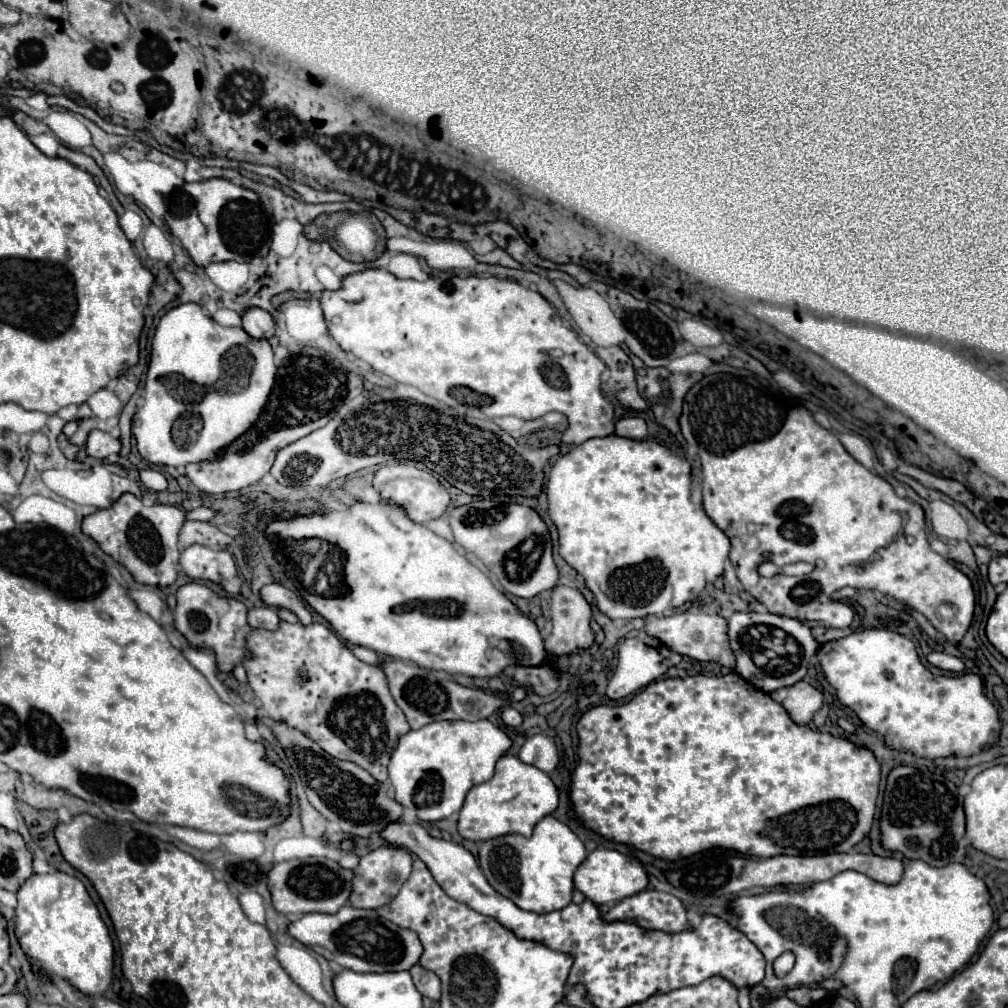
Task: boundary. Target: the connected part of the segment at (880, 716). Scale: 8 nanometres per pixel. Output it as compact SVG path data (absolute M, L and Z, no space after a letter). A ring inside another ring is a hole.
M866 628L862 632L852 632L840 640L822 644L816 656L826 680L836 688L840 702L852 708L864 726L880 732L890 750L912 752L918 758L974 756L986 746L996 744L1000 738L1002 720L998 718L994 704L984 694L982 678L978 674L934 676L926 666L922 666L914 644L894 630Z

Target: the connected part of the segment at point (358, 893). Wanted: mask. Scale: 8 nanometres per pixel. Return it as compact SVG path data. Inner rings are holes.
M382 846L366 856L360 858L360 864L354 868L354 878L352 878L352 894L348 898L348 904L354 908L380 908L388 902L394 900L396 892L400 892L400 884L408 880L412 872L412 856L404 848L394 848L394 846ZM388 874L390 874L390 884L388 884ZM390 894L390 900L388 900Z

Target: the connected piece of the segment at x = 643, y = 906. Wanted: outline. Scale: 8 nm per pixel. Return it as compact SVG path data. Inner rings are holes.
M642 890L630 898L624 898L604 914L604 920L634 922L644 930L662 932L684 932L692 928L684 904L676 896L658 890ZM638 916L642 916L642 920Z

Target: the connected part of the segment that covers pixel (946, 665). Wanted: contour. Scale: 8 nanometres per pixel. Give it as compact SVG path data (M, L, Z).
M930 652L926 656L926 660L940 668L940 670L946 670L946 672L962 672L964 670L964 662L956 656L950 656L950 654L944 654L944 652Z

